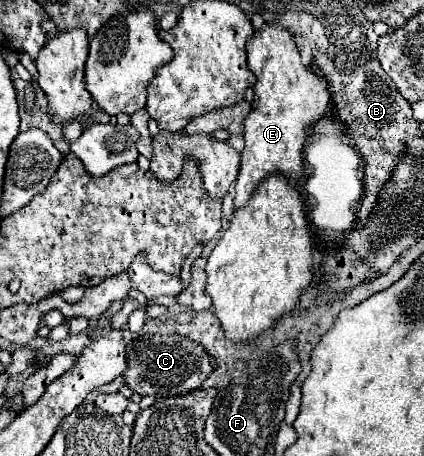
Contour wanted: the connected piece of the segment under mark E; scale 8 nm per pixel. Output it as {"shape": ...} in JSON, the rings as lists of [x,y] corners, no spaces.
{"shape":[[[266,23],[246,43],[248,67],[256,75],[252,111],[244,119],[246,147],[240,153],[240,173],[236,179],[234,207],[244,205],[254,187],[272,173],[282,173],[288,179],[302,177],[302,149],[310,133],[310,125],[326,115],[330,91],[324,77],[302,65],[292,33],[276,23]]]}

